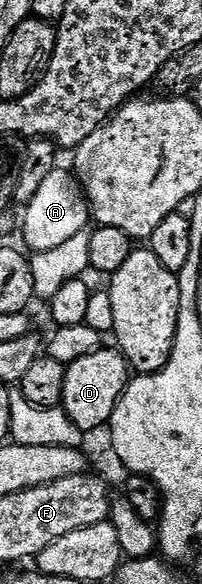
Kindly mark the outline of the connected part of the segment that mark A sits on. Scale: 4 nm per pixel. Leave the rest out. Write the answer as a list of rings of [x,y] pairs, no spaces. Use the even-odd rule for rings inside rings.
[[[55,167],[48,178],[36,190],[36,198],[25,205],[24,219],[20,224],[20,236],[26,239],[26,244],[34,252],[54,252],[66,247],[69,240],[78,240],[81,237],[82,227],[88,220],[88,201],[78,183],[73,171]]]

